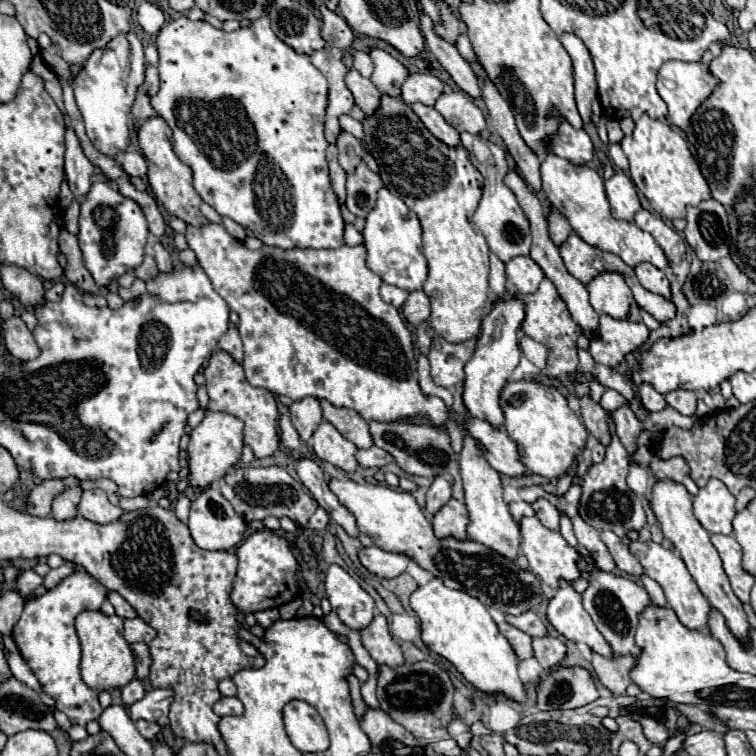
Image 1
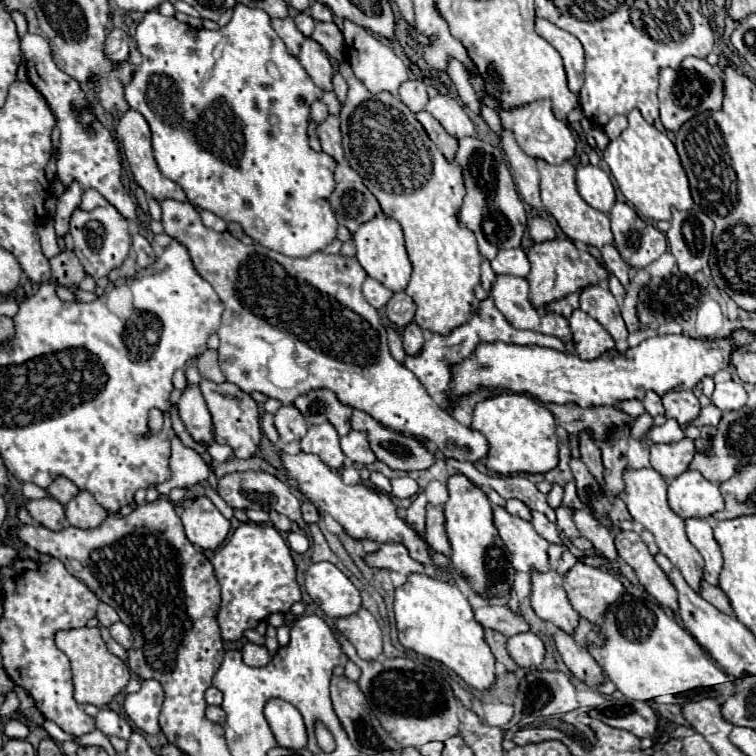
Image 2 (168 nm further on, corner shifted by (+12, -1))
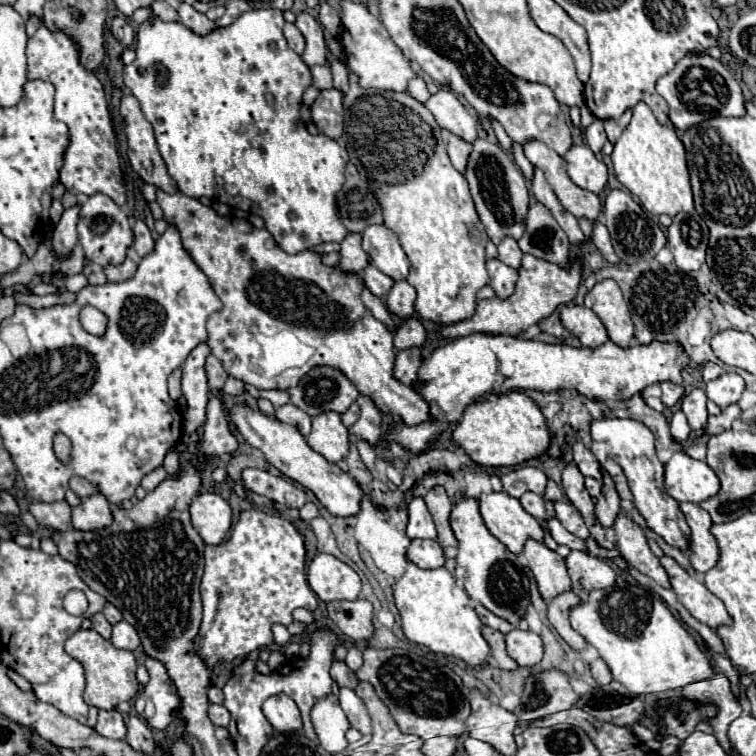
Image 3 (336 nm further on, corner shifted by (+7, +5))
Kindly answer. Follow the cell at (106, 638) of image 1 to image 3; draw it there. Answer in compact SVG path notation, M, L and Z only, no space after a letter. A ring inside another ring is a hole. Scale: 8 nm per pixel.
M93 628L91 630L77 630L67 642L65 642L65 650L67 654L71 654L73 658L77 658L83 668L85 668L85 676L87 676L87 688L83 694L83 700L89 706L97 706L103 710L113 710L119 702L123 700L131 700L137 696L139 692L139 682L135 678L135 656L129 650L119 650L115 648L109 640L101 638L101 634L97 634Z

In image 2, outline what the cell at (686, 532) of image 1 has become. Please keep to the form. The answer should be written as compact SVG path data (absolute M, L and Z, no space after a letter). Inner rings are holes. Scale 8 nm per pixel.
M626 468L624 470L624 492L626 492L626 506L630 516L642 524L648 532L654 534L656 544L660 548L660 552L682 572L684 580L698 592L700 590L700 552L696 552L696 548L692 548L692 542L688 540L686 532L684 532L684 520L672 512L668 508L668 500L666 500L666 480L654 470L654 468L642 468L642 470L634 470L634 468Z

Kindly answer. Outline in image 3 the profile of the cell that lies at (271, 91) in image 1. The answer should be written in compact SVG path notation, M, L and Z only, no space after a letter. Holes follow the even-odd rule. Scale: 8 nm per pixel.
M249 10L249 12L241 14L241 18L237 18L237 22L233 22L231 26L215 28L213 32L201 36L201 34L195 34L193 30L189 30L183 22L163 22L161 18L151 16L149 20L145 20L139 26L137 58L133 64L125 66L125 86L139 100L139 104L143 104L141 110L143 110L145 118L153 124L155 140L157 140L159 152L167 164L169 176L177 182L179 190L185 196L191 196L191 198L205 196L209 200L223 202L231 208L239 208L243 212L261 216L265 220L265 228L273 234L279 248L285 250L287 254L299 254L299 252L315 248L317 244L323 244L323 242L341 242L347 234L347 228L343 226L343 222L337 216L337 204L335 204L335 194L341 190L341 186L345 182L343 172L345 172L345 164L347 164L347 150L323 134L311 136L307 132L307 128L301 120L299 108L303 104L301 102L303 92L313 84L311 68L305 66L303 58L287 46L285 36L283 36L283 24L285 24L285 20L283 20L281 10Z

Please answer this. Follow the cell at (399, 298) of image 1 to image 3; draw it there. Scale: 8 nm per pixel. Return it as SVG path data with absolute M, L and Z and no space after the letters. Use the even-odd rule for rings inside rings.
M367 266L363 270L363 282L369 288L369 292L375 294L375 296L379 296L379 298L385 296L391 290L391 286L395 284L387 274L383 274L381 270L377 270L373 266Z

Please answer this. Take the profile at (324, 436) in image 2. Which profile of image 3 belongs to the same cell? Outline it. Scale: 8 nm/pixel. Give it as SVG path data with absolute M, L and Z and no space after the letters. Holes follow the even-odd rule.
M325 412L313 418L313 430L307 444L329 462L339 462L349 452L349 434L337 412Z

